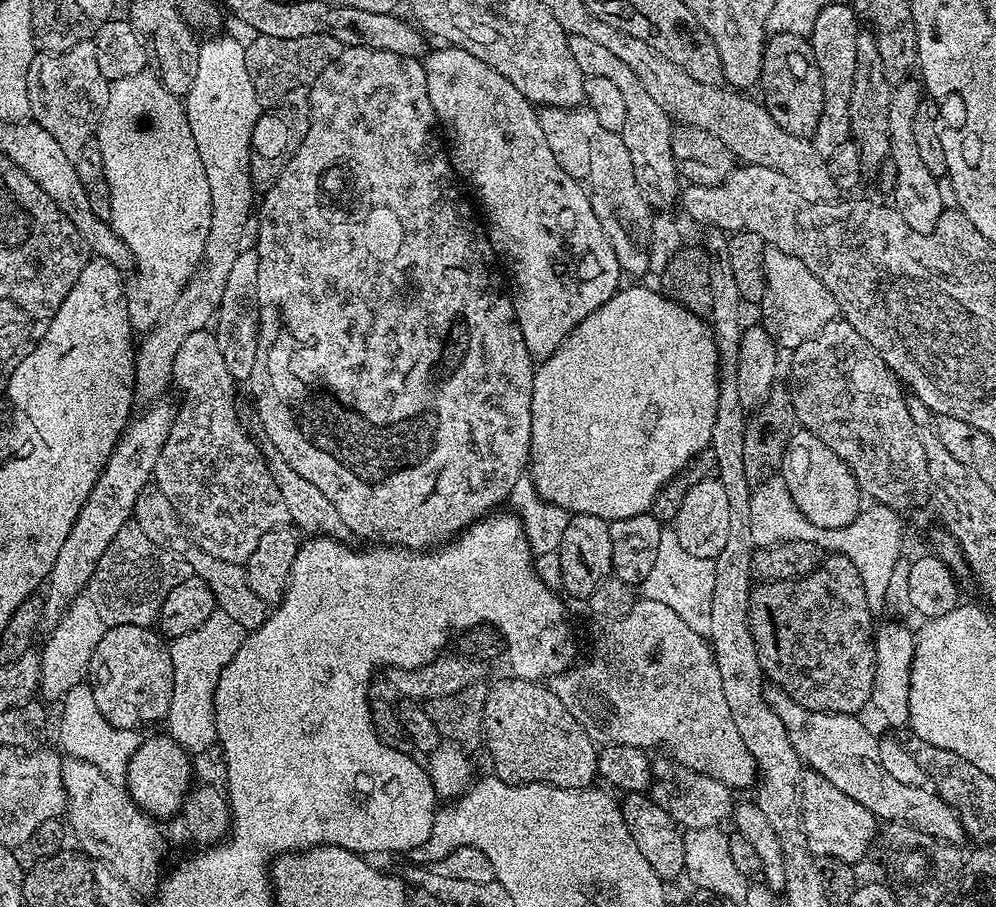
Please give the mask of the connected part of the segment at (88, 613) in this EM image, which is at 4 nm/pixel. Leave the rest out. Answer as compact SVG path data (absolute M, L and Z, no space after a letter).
M81 594L72 601L68 611L51 629L52 637L49 638L48 645L40 656L38 692L45 701L60 702L70 690L89 679L94 650L98 650L98 642L102 642L105 627L98 614L98 606L94 606L91 596Z

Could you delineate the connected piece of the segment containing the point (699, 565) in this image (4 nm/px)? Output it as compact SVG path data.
M663 527L658 542L657 560L653 569L640 585L641 595L669 606L695 633L707 637L711 627L711 603L713 599L716 568L714 560L695 557L687 553L673 527Z

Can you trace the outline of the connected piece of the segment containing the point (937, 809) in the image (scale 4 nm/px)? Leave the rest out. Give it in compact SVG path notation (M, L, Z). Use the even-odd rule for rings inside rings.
M775 686L769 687L766 693L769 706L775 708L786 728L790 744L811 771L865 806L879 821L907 824L919 835L922 833L938 842L958 846L965 841L963 821L941 796L923 785L898 782L882 766L880 740L860 721L859 715L806 710L806 706L798 706L798 702Z

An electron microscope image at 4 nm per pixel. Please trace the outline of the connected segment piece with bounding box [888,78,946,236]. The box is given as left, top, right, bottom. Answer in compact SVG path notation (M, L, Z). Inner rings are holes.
M908 78L895 85L892 94L892 105L890 106L890 150L888 151L888 155L892 157L895 168L898 169L897 184L890 195L893 201L896 200L894 201L894 207L897 212L902 214L902 218L912 230L925 236L926 234L930 234L930 230L934 230L938 218L946 210L946 204L938 192L938 177L930 174L930 169L922 162L918 145L914 142L914 114L921 111L922 104L920 104L920 96L922 97L922 88L915 79Z

